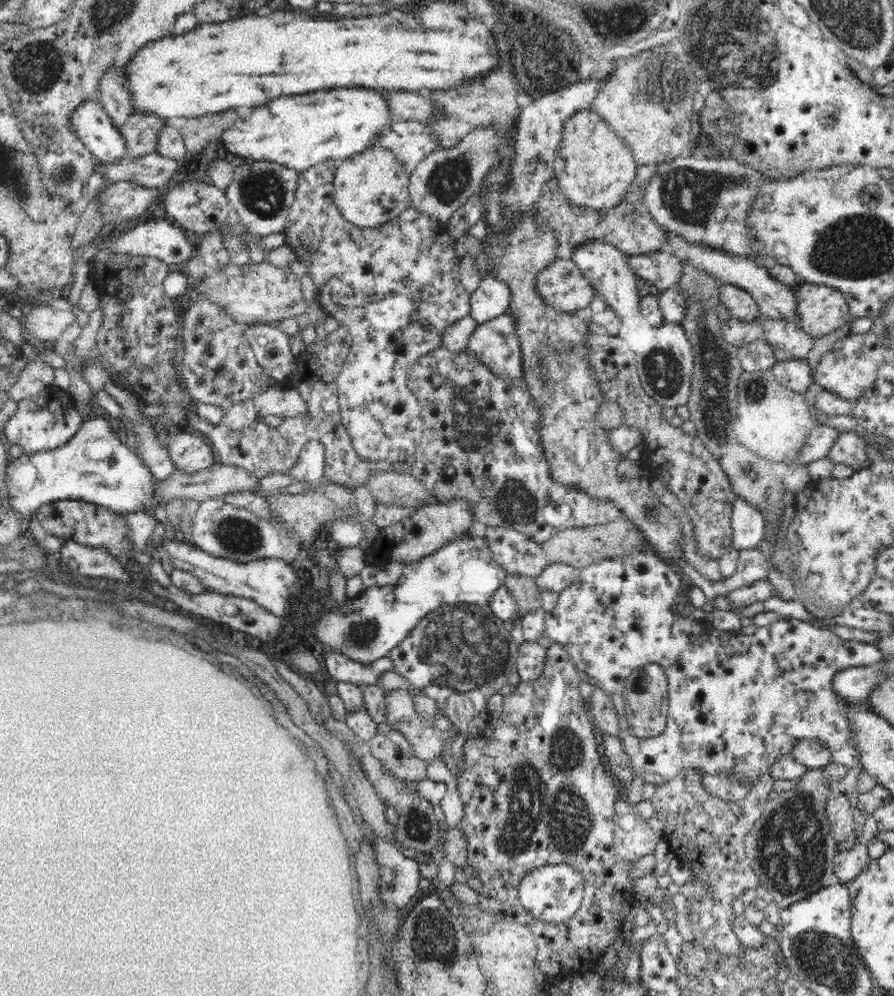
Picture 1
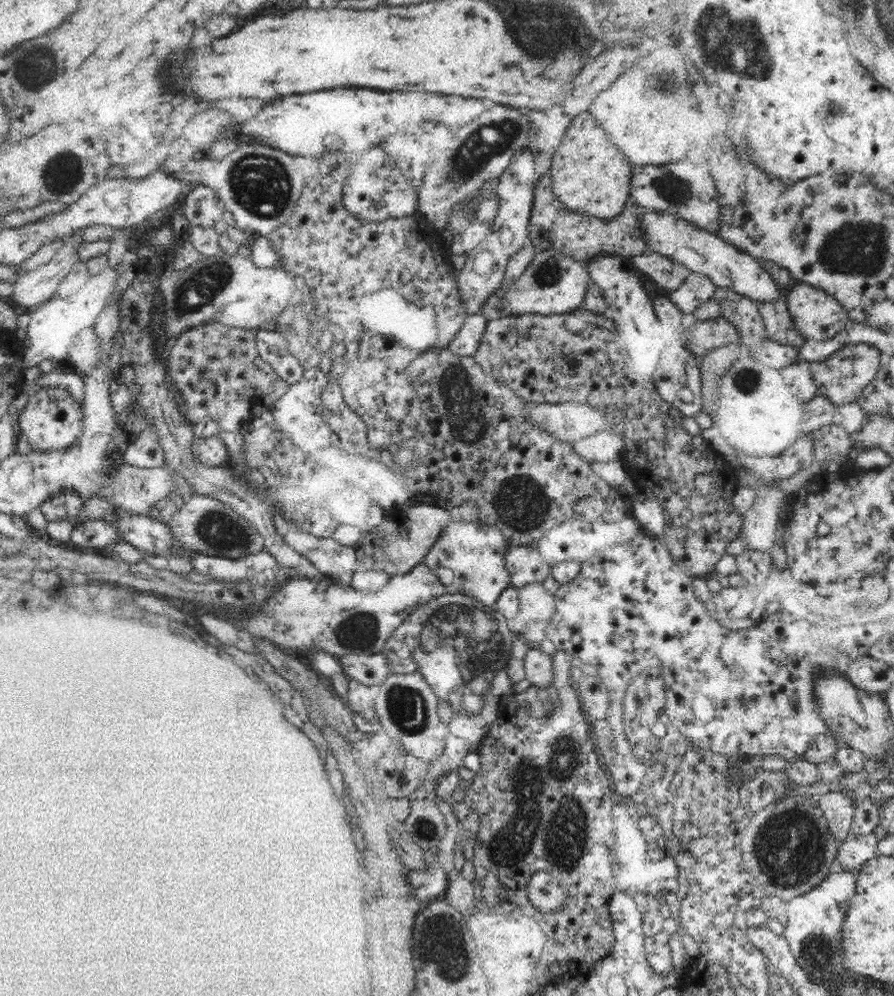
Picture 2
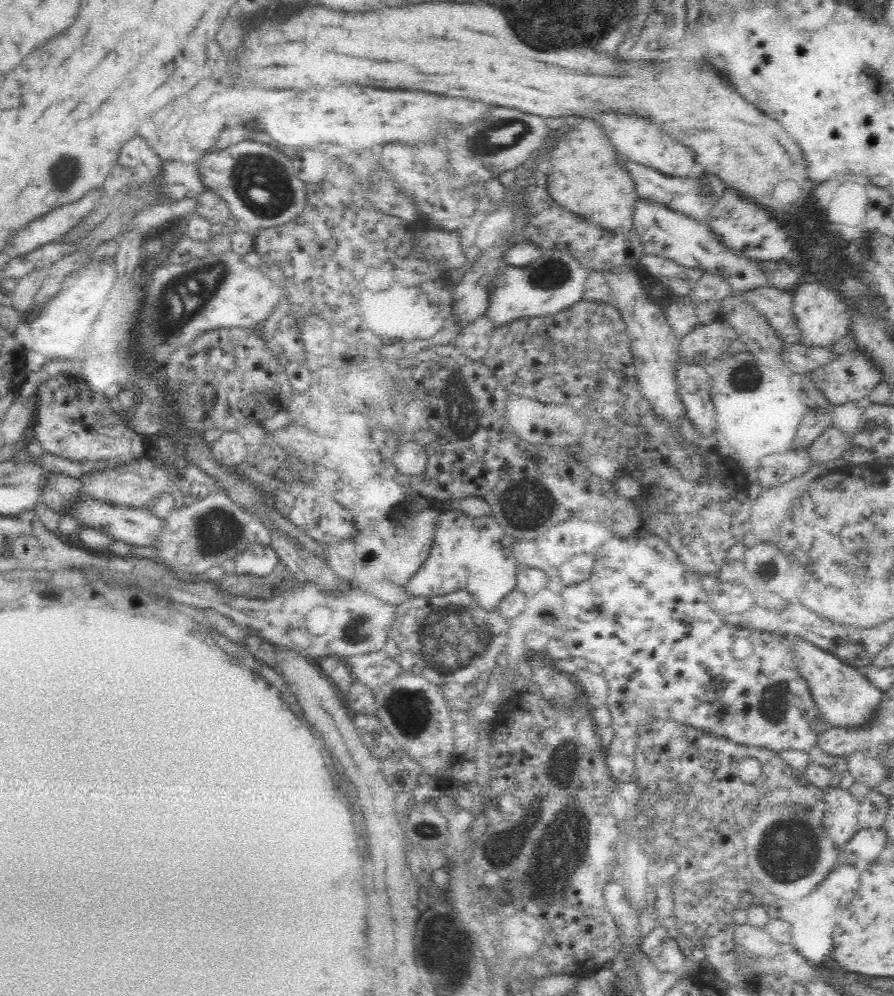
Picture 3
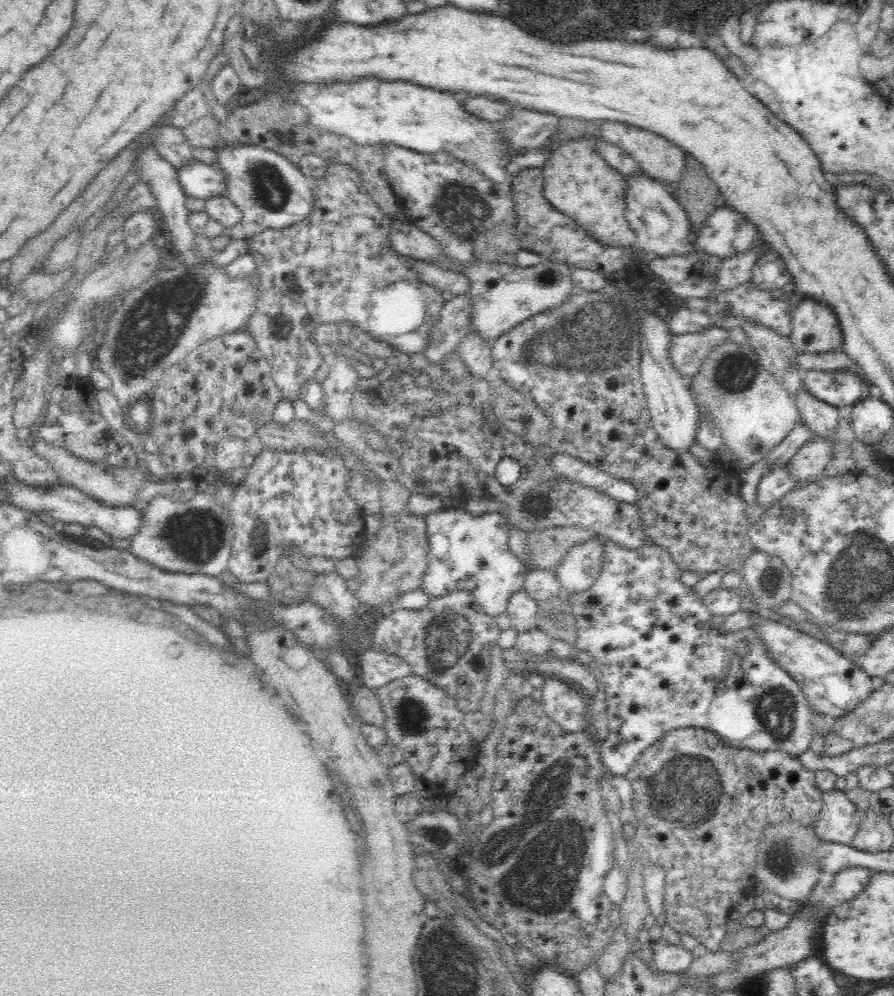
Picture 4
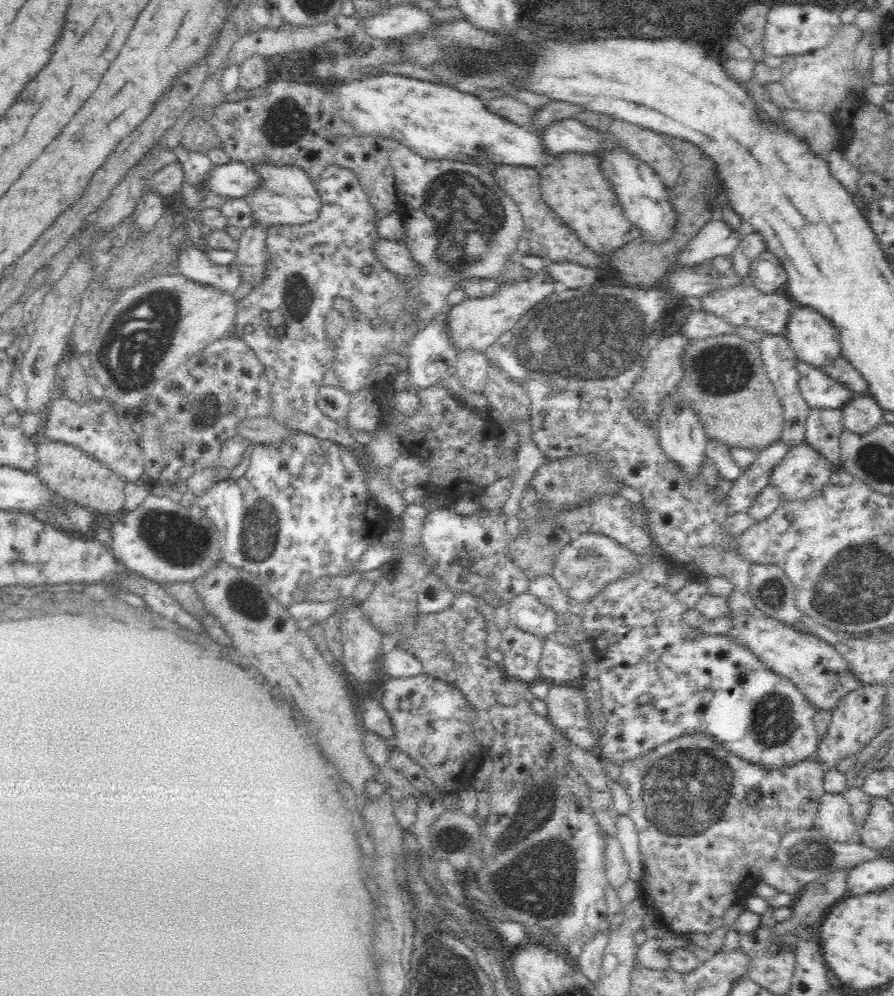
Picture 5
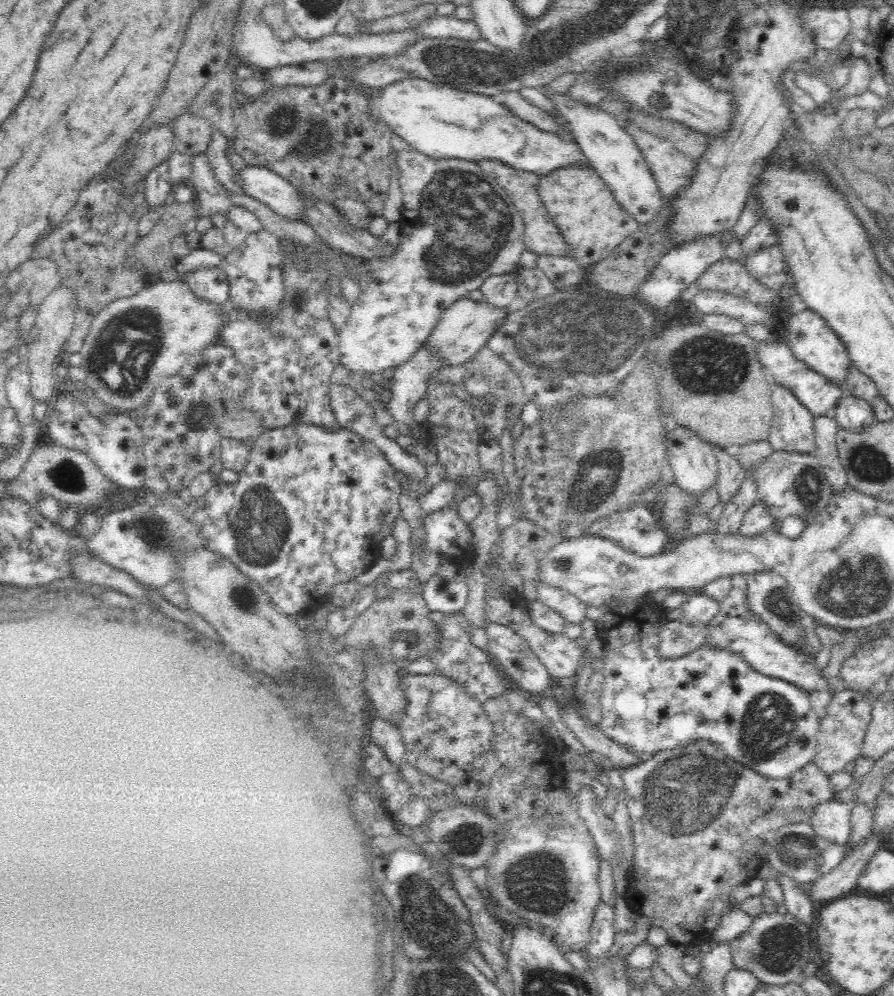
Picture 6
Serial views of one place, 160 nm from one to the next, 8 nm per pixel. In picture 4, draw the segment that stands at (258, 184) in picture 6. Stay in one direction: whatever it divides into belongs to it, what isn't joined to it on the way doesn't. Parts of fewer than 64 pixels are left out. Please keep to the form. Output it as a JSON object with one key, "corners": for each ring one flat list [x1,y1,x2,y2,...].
{"corners":[[194,159,177,169,177,175,187,196,207,200,227,194,225,174,217,163,206,164]]}

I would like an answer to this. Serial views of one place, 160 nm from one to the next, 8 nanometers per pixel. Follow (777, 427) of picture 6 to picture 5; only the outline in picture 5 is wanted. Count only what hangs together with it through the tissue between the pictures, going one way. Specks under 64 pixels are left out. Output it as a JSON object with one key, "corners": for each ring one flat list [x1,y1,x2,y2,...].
{"corners":[[764,334,758,346,762,354,764,370,767,372,767,377,771,379,774,391,776,391,776,395,778,395,778,399,780,399,783,407,784,425,779,441,792,445,800,444,805,440,806,418,810,416,811,409,804,400,800,387,798,387,798,369,796,369,798,359,796,354,783,334]]}

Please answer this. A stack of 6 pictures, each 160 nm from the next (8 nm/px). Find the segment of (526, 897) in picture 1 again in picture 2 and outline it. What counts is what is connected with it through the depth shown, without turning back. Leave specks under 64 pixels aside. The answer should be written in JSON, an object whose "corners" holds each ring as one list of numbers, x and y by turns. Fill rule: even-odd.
{"corners":[[542,872,534,874,528,885,532,912,547,912,557,909,564,901,565,886,562,886,562,882,560,882,560,886,556,886,556,882,552,882,550,876,546,876],[532,904,534,904,534,908,532,908]]}

